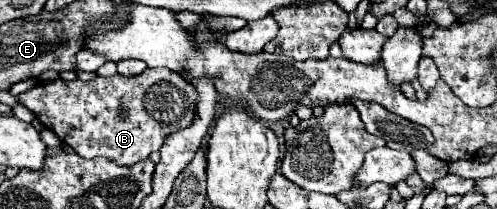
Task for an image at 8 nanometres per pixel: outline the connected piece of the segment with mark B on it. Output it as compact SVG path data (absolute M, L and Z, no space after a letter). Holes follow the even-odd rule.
M146 68L138 76L112 76L112 78L94 78L90 82L74 80L66 82L62 78L52 82L40 82L32 86L30 90L18 94L18 100L46 126L50 128L64 144L74 148L76 154L84 158L104 156L120 166L136 164L144 158L148 158L152 152L160 150L166 136L170 132L182 130L192 124L196 114L196 90L182 78L178 72L170 72L168 68ZM126 110L126 118L120 116L120 112Z

